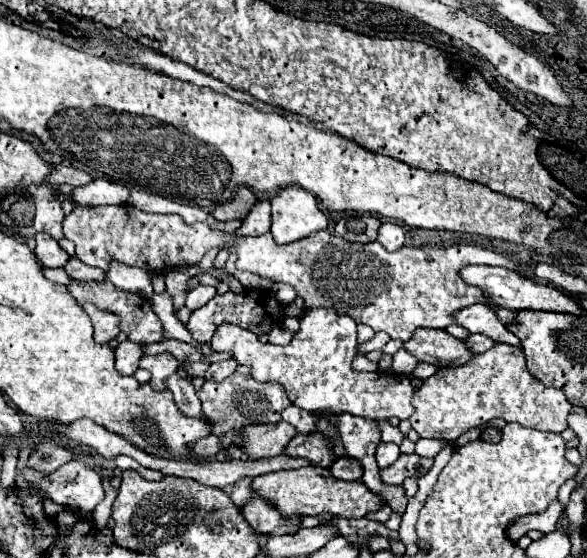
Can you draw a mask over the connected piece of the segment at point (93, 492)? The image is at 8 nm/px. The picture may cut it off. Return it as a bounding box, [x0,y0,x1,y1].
[23,462,105,512]

